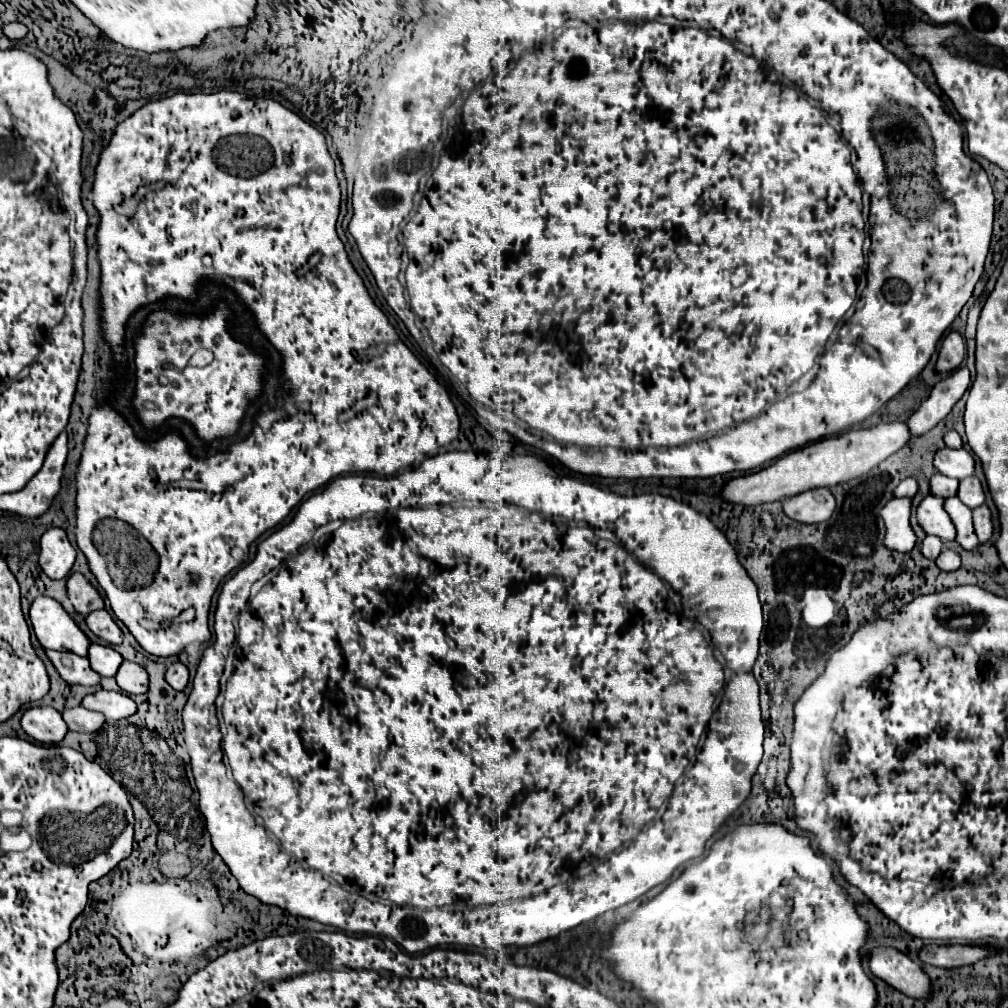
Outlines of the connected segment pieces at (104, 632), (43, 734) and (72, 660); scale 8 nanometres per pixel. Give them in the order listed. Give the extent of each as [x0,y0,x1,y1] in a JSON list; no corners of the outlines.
[[86,610,122,644],[20,706,68,744],[46,650,100,686]]

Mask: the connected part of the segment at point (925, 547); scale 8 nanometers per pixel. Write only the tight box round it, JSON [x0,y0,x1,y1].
[920,536,944,560]

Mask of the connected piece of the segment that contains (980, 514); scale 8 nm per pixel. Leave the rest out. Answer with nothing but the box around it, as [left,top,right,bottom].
[972,504,992,542]

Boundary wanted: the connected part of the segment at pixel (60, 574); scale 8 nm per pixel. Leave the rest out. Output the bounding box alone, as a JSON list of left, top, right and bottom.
[38,528,76,578]

